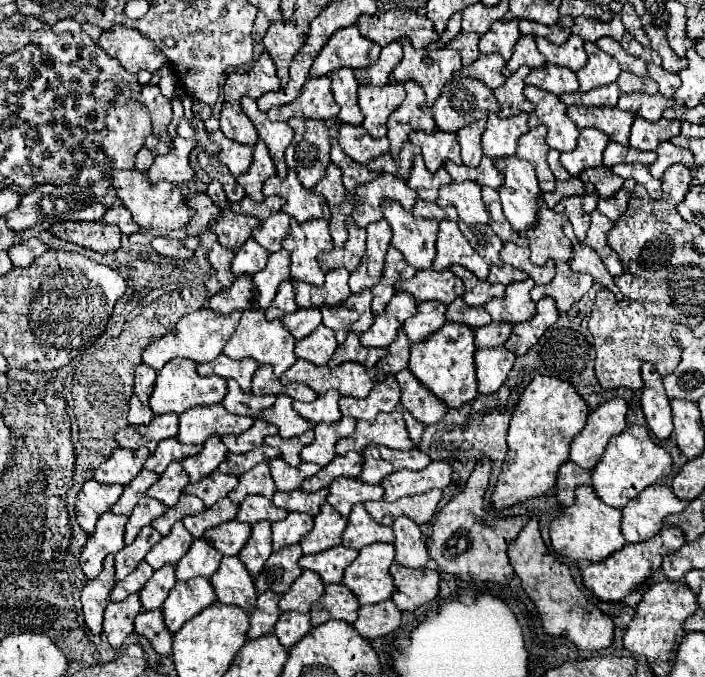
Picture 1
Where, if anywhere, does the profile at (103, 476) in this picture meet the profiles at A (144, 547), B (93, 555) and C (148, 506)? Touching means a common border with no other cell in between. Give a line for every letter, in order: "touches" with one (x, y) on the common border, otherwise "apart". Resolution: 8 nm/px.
A: apart
B: apart
C: apart

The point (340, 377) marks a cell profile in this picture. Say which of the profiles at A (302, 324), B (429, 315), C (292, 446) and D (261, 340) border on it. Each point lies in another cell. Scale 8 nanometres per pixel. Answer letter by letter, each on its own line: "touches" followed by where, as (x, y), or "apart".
A: apart
B: apart
C: apart
D: touches (288, 369)

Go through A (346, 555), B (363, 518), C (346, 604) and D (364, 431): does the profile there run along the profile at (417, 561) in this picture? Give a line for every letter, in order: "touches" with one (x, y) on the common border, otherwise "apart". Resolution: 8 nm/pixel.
A: apart
B: touches (393, 534)
C: apart
D: apart

